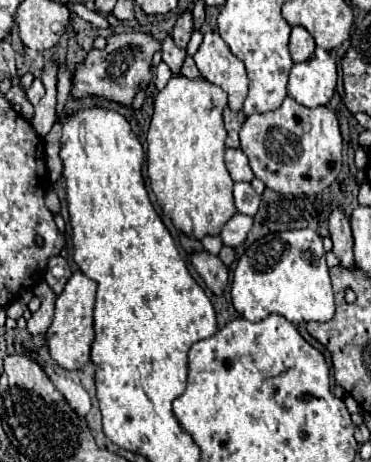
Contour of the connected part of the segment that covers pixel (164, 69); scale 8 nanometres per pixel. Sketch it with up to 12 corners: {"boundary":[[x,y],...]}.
{"boundary":[[164,61],[156,65],[156,89],[166,87],[172,77]]}

